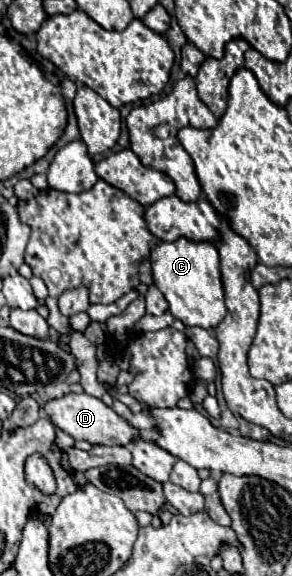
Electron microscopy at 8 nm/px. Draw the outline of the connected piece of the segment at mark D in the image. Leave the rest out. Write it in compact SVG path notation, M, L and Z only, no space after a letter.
M68 393L64 397L52 399L44 405L46 415L50 417L50 421L66 431L68 435L72 435L74 439L84 439L88 443L98 443L98 445L130 445L134 439L140 437L140 431L136 427L132 427L124 417L120 417L112 407L104 405L100 399L92 397L92 395L76 395L76 393Z

